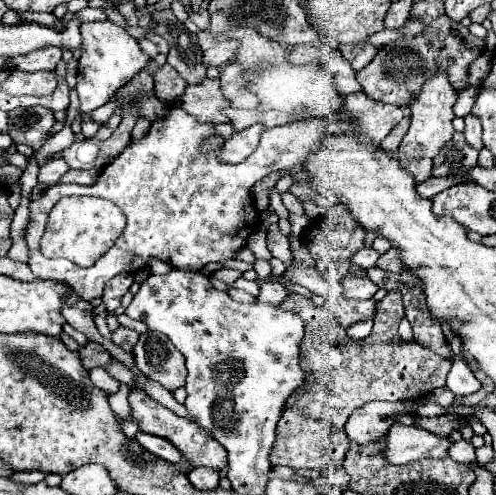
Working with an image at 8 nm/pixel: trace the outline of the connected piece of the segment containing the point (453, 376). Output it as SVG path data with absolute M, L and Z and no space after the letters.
M460 356L452 358L452 370L448 374L448 384L446 386L456 396L468 396L468 394L474 394L476 390L480 390L480 382L474 378L466 360L460 358Z

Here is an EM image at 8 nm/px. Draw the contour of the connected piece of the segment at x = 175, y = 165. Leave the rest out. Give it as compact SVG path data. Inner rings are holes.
M354 92L344 98L338 120L330 122L310 118L268 128L262 134L260 146L254 154L250 154L250 158L240 164L226 164L218 158L220 146L216 150L202 152L202 142L218 136L216 124L198 122L192 114L186 114L186 110L174 104L162 118L172 120L172 124L160 124L160 128L156 128L154 122L140 140L132 138L130 144L102 170L96 184L54 184L40 200L30 202L30 228L26 234L30 250L28 266L38 280L62 280L70 284L78 296L90 302L102 296L106 280L120 272L138 272L148 264L150 258L164 260L172 268L180 270L200 270L210 262L234 258L236 252L246 244L246 238L256 230L258 212L250 198L250 188L254 182L262 180L272 170L288 170L294 164L302 164L310 152L316 152L322 146L326 128L336 136L348 134L348 116L352 118L354 132L362 142L366 138L374 144L380 144L402 120L402 110L394 104L370 100L364 92ZM82 194L106 198L118 204L128 218L122 236L92 268L72 268L70 260L50 260L40 254L40 238L52 206L64 196Z

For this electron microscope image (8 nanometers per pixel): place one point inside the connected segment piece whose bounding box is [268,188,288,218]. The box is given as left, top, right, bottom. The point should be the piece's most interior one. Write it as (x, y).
(276, 204)

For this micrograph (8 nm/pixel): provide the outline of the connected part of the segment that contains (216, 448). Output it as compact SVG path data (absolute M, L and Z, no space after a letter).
M130 388L130 396L128 396L130 408L132 408L132 418L138 422L138 428L146 434L154 434L154 436L162 436L168 442L172 442L186 458L190 458L190 462L194 466L202 466L202 464L212 464L212 468L222 470L222 466L226 466L226 450L222 450L222 446L210 436L210 432L198 428L192 420L188 418L180 418L176 416L172 410L162 408L158 402L154 402L146 392Z

